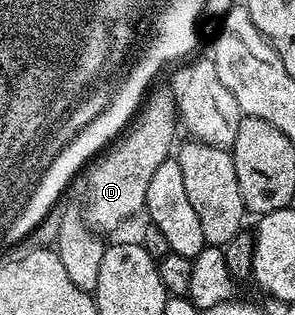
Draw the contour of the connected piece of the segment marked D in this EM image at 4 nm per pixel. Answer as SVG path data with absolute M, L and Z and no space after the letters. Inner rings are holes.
M152 89L147 94L145 101L138 109L138 113L131 118L127 128L86 167L87 206L85 205L85 221L92 230L100 235L110 235L119 224L140 213L146 207L149 176L153 176L153 172L157 172L160 164L165 164L165 160L172 157L173 147L176 145L177 106L172 96L170 98L165 91L157 89Z

